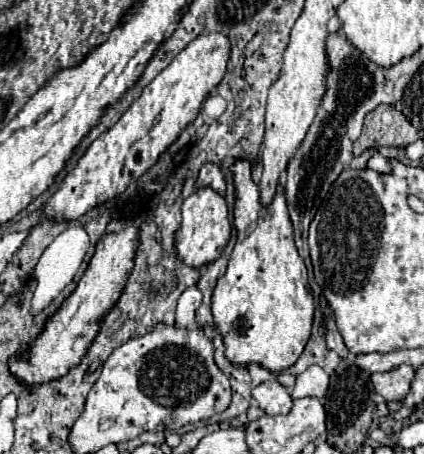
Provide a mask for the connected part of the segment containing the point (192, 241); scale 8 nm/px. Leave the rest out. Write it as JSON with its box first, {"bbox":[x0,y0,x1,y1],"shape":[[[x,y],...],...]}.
{"bbox":[174,187,232,269],"shape":[[[200,187],[182,203],[182,223],[174,233],[174,251],[184,265],[198,269],[202,265],[216,261],[222,255],[230,239],[230,233],[232,233],[232,227],[230,227],[228,207],[224,197],[214,193],[212,189]]]}

